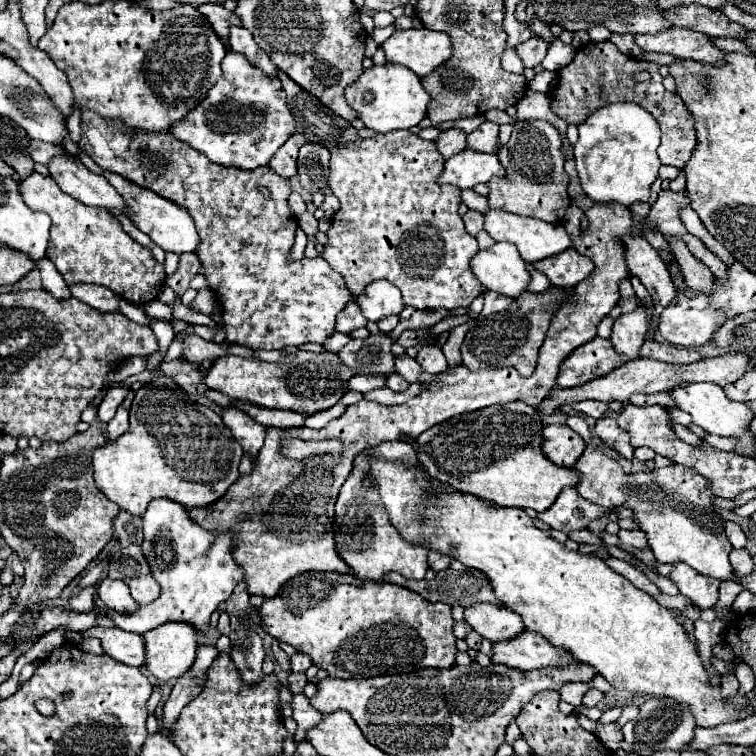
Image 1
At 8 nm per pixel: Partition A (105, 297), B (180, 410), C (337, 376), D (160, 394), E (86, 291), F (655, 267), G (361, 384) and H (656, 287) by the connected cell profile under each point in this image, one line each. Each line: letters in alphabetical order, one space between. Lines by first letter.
A E
B D
C
F H
G

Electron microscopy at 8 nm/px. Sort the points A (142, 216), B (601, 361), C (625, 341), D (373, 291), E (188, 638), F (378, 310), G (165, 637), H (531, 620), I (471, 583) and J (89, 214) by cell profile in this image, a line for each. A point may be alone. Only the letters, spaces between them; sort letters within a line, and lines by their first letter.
A
B
C
D F
E G
H
I
J

